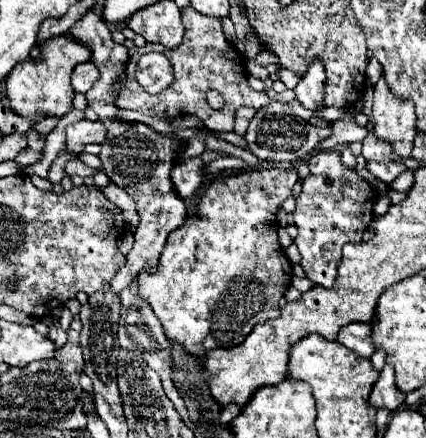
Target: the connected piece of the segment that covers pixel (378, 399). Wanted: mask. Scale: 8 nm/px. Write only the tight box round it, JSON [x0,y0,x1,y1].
[371,365,405,411]

